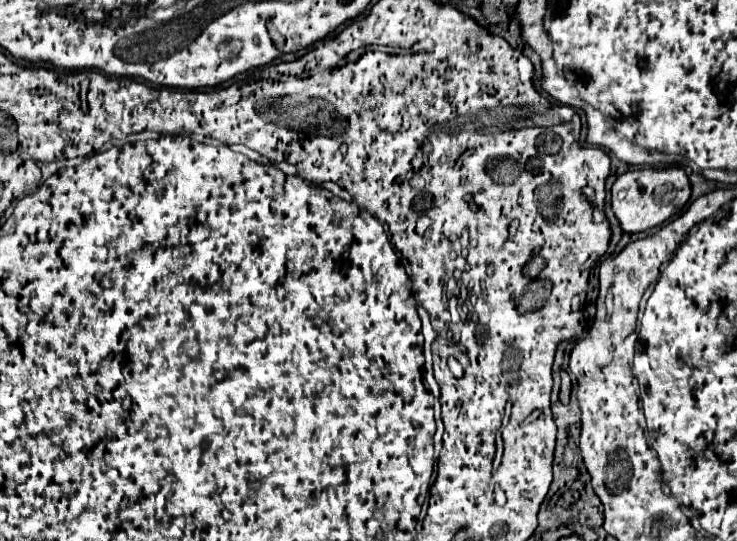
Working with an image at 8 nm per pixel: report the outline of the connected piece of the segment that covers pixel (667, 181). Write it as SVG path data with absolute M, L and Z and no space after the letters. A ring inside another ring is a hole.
M647 168L647 170L633 170L621 174L613 188L611 188L611 210L621 224L621 230L627 234L647 232L655 226L661 226L667 218L677 214L677 200L679 194L679 210L691 196L691 186L683 168Z

